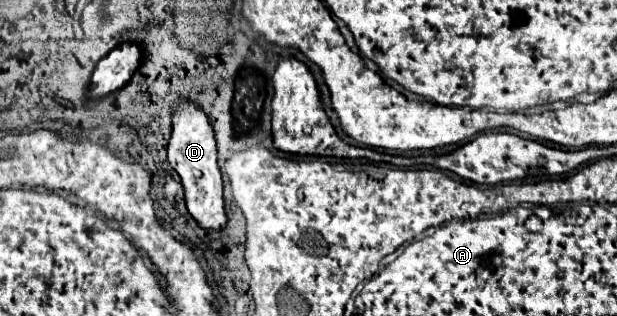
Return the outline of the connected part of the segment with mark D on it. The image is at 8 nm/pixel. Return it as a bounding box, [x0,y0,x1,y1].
[168,101,228,231]

